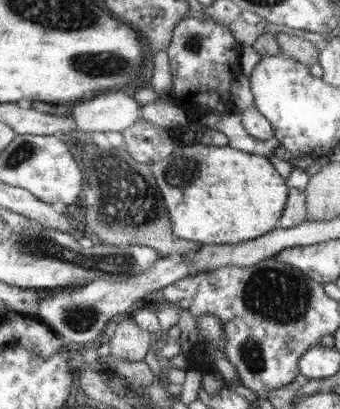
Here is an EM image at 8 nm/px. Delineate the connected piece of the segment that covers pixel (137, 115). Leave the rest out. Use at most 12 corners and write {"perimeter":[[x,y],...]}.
{"perimeter":[[122,90],[76,102],[76,131],[123,132],[142,118]]}

